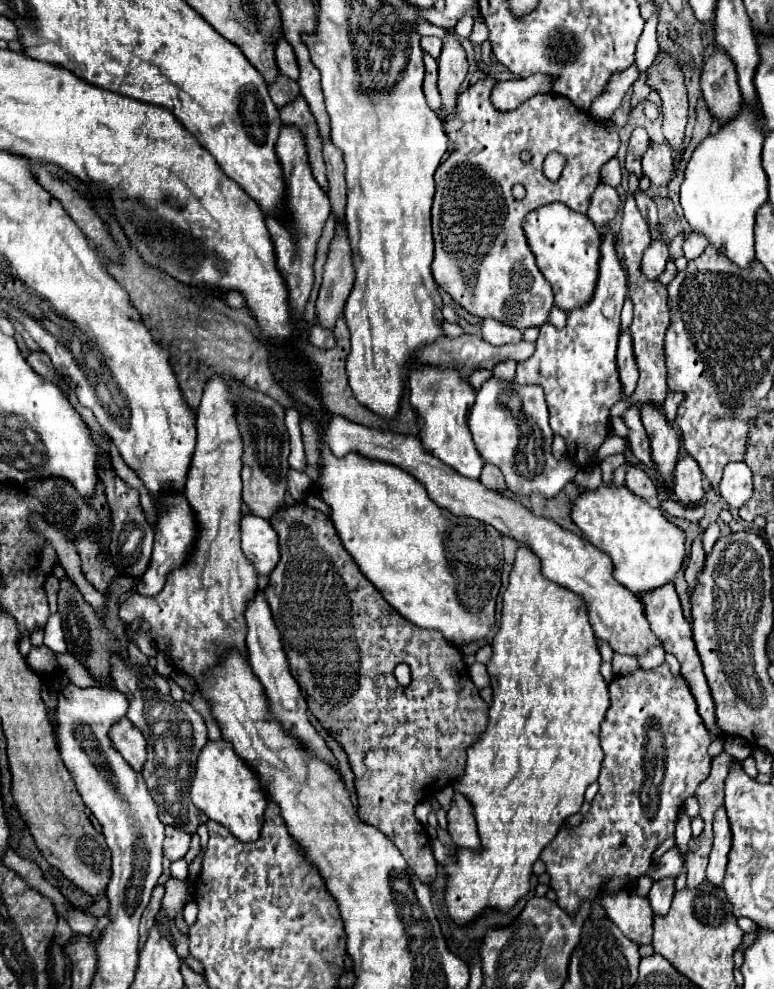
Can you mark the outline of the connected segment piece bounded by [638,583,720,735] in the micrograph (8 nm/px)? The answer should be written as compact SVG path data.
M666 583L654 591L646 591L642 595L638 595L642 605L644 605L644 613L646 613L646 619L650 621L650 627L654 631L654 635L660 639L662 647L666 653L672 653L680 665L682 665L682 675L684 679L688 681L688 685L692 687L692 695L696 697L696 703L698 703L698 711L706 723L706 727L720 735L720 729L716 727L714 723L714 701L712 701L712 695L710 695L710 687L706 683L706 677L704 677L704 671L702 671L702 663L700 663L700 657L696 653L696 647L694 647L694 639L692 639L692 627L690 623L684 619L682 615L682 607L680 607L680 601L678 601L678 595L674 591L674 585L672 583Z

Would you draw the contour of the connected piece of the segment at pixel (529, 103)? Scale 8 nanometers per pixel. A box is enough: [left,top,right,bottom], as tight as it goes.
[432,77,620,329]

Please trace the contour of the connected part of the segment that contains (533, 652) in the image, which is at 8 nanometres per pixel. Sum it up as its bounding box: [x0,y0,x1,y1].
[432,545,610,925]

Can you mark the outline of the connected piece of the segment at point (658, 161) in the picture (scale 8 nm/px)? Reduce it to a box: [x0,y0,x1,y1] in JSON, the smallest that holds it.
[642,145,674,189]

